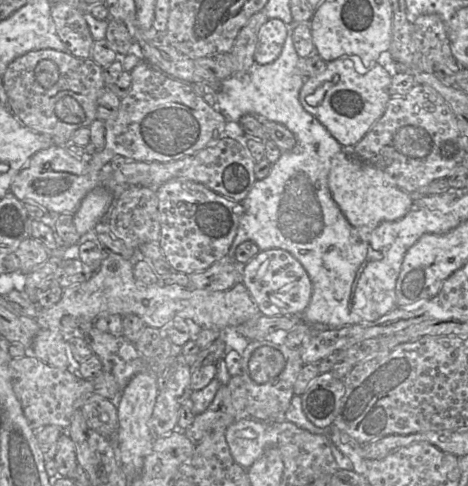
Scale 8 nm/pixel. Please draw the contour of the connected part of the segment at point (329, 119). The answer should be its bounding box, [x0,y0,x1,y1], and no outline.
[299,59,391,149]

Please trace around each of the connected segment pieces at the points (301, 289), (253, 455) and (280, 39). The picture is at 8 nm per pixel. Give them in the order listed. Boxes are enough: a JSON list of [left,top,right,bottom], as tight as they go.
[[242,248,312,316],[225,417,280,469],[254,19,288,65]]

